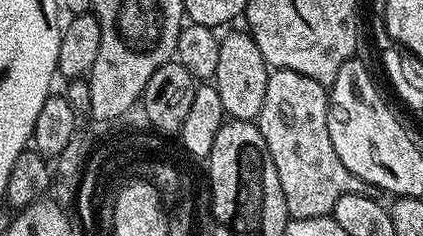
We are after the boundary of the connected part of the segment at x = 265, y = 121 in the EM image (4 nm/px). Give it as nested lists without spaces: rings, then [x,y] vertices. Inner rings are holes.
[[[285,68],[269,71],[266,102],[262,102],[258,127],[262,138],[266,138],[266,146],[270,150],[274,170],[278,170],[278,182],[282,182],[286,210],[293,220],[331,216],[334,206],[338,202],[338,198],[342,198],[342,194],[353,192],[378,201],[383,201],[386,196],[386,193],[378,186],[366,183],[350,170],[346,170],[346,166],[342,166],[342,158],[338,158],[338,150],[334,150],[334,142],[330,142],[328,98],[329,93],[326,91],[325,85],[314,82],[314,78],[306,78],[294,70]]]

